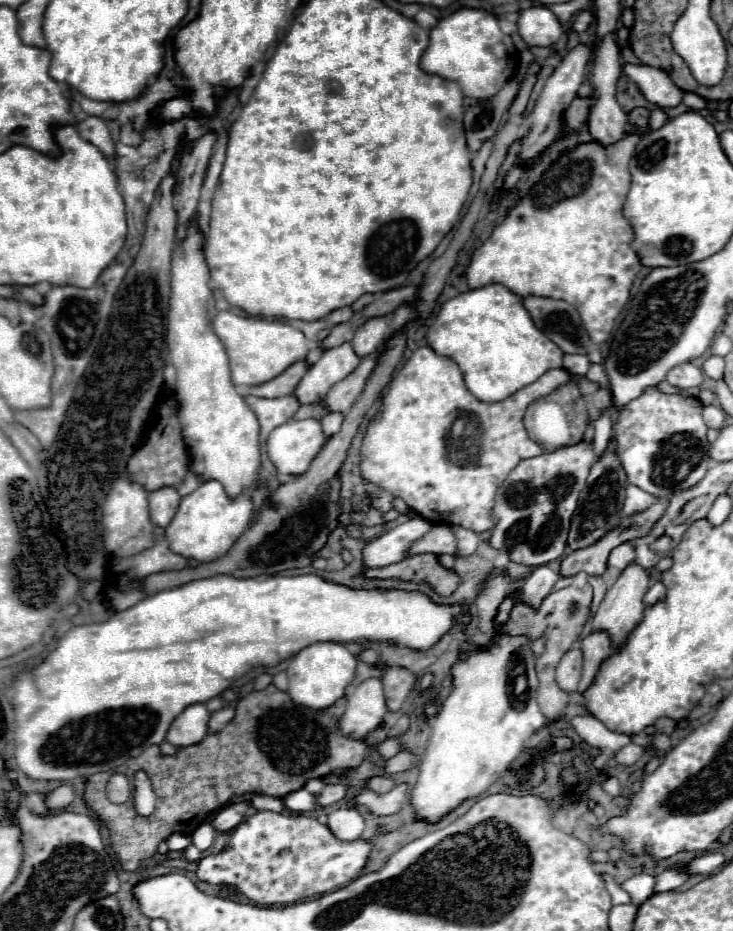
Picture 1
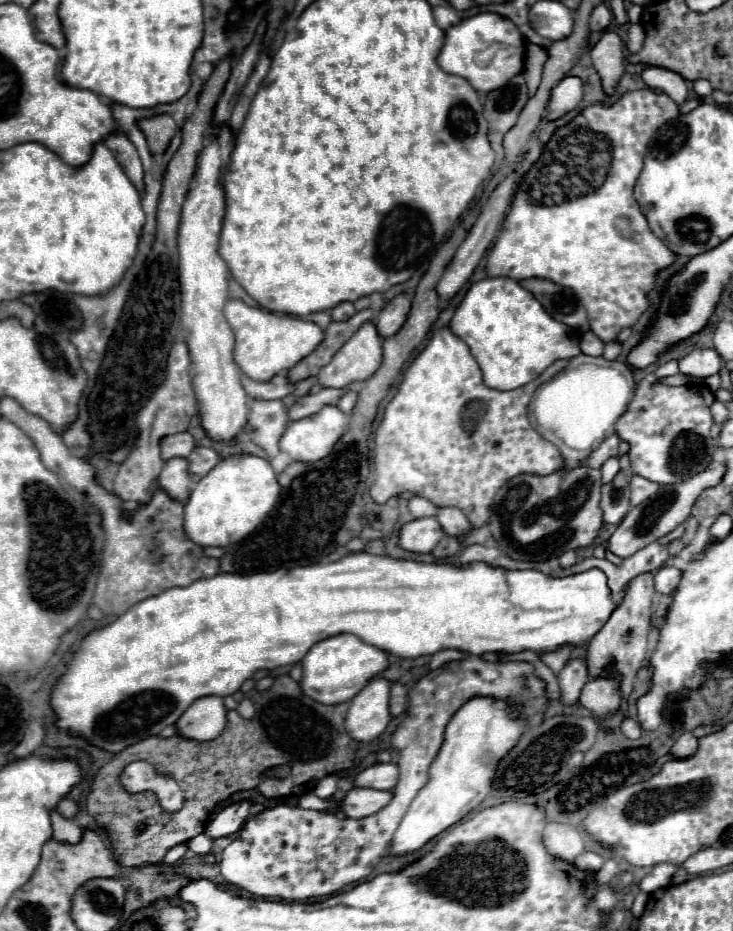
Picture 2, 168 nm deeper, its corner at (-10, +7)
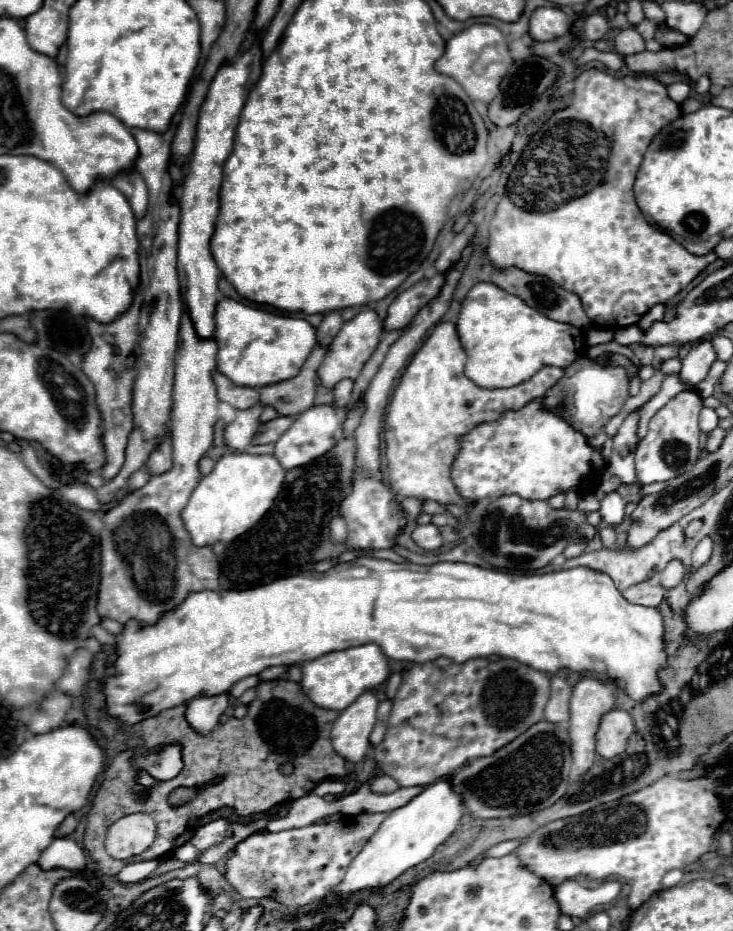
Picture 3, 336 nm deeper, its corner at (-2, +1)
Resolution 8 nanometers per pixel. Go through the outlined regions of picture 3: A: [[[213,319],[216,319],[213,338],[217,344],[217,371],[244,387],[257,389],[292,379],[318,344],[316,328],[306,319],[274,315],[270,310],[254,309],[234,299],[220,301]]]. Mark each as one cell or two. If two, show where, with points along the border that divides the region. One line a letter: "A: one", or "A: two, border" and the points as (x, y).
A: one

